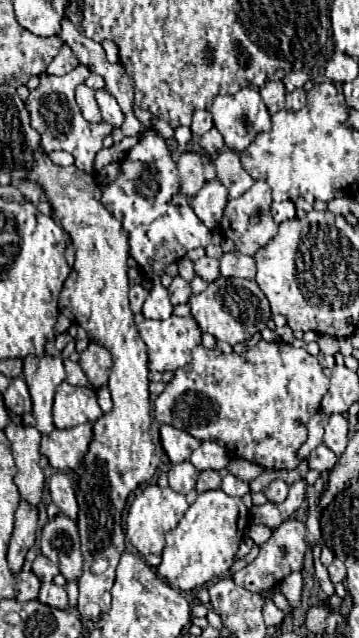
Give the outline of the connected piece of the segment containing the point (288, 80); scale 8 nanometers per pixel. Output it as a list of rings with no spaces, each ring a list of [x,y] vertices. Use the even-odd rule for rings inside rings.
[[[290,71],[290,73],[282,79],[282,83],[284,83],[284,87],[286,87],[288,93],[294,91],[294,89],[298,89],[298,87],[302,87],[306,81],[308,81],[308,75],[302,73],[302,71]]]

